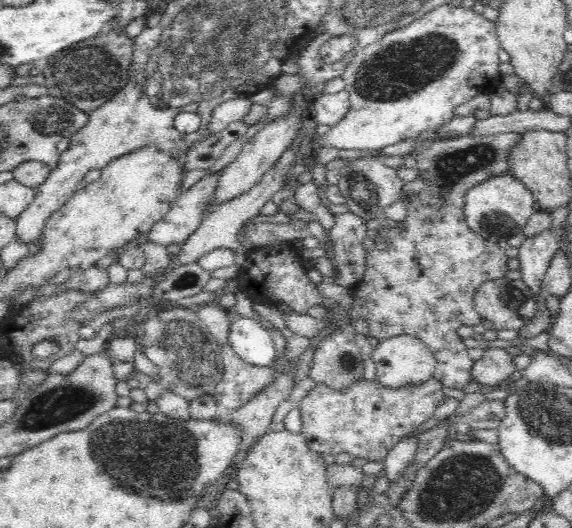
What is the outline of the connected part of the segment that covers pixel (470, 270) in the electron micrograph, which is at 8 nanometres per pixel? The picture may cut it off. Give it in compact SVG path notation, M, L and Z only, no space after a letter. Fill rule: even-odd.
M504 132L491 136L465 135L447 140L429 139L423 141L423 143L419 143L418 146L411 152L411 155L416 158L416 166L420 170L419 176L427 178L430 182L428 183L428 186L419 194L415 195L415 197L411 199L411 203L407 205L409 217L404 222L399 223L400 225L397 229L390 230L385 228L381 234L374 239L374 248L367 253L366 270L363 279L352 289L354 308L348 312L350 313L351 319L354 317L365 317L365 319L368 319L370 322L370 332L366 336L373 336L382 340L385 338L397 337L398 335L412 335L413 337L425 342L425 345L433 352L436 359L436 371L434 376L439 379L439 381L443 382L445 387L463 389L472 379L471 376L474 369L474 361L469 358L469 354L467 353L468 349L463 342L461 342L461 338L457 332L458 327L479 325L479 323L481 323L482 317L474 308L474 297L477 293L478 287L483 282L505 277L505 273L508 271L508 257L505 255L504 250L498 248L495 242L489 242L481 235L473 232L471 227L467 225L464 214L464 197L466 191L470 190L475 184L478 184L486 179L491 179L497 175L510 174L510 158L512 157L512 152L518 147L518 144L522 141L521 139L523 137L524 135L521 133Z

